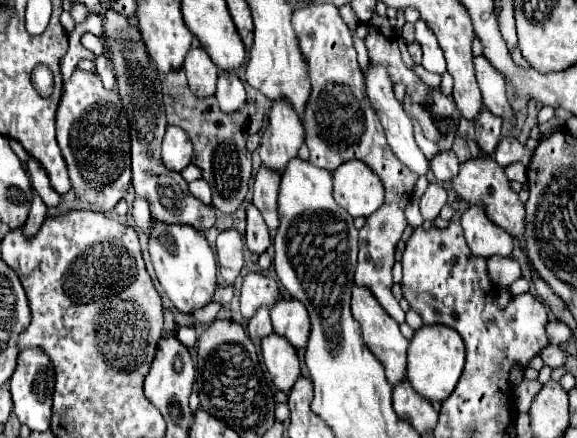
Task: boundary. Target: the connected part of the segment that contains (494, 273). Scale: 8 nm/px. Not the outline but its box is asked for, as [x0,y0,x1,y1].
[488,256,520,288]

